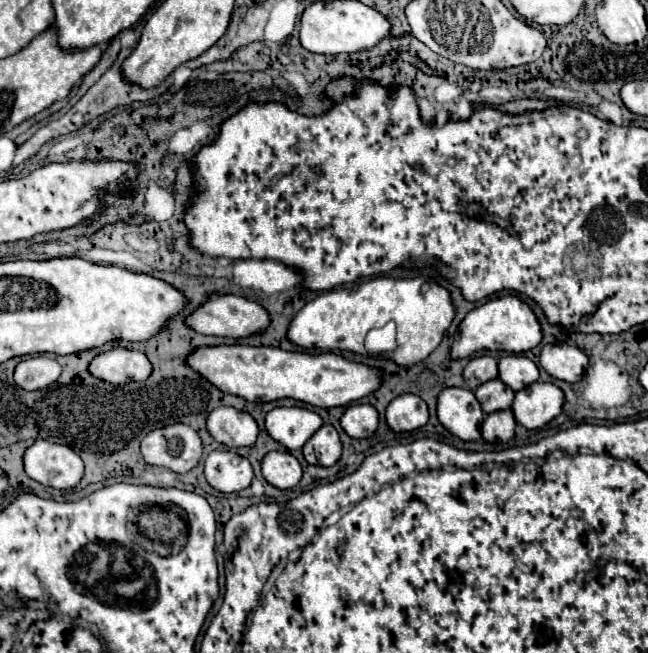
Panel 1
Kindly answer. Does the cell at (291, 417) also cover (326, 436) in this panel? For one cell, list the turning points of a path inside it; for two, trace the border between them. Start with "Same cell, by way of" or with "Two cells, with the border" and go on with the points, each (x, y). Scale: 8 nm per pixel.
Two cells, with the border (301, 450), (304, 447), (304, 444), (312, 437), (312, 434), (314, 434), (314, 432), (317, 432), (325, 423)

